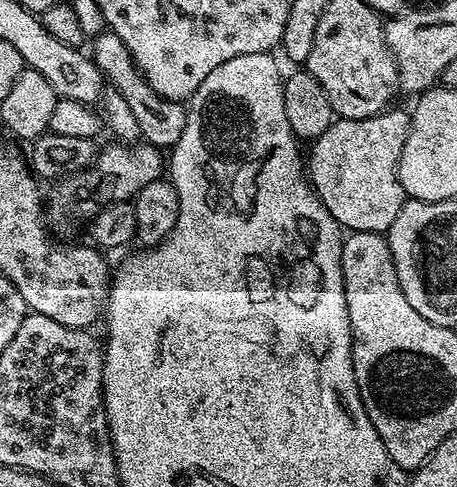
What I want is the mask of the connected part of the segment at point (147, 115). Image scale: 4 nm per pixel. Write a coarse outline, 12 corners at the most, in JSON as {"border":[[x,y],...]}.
{"border":[[111,31],[90,56],[126,99],[141,138],[161,151],[189,128],[187,108],[158,95]]}

